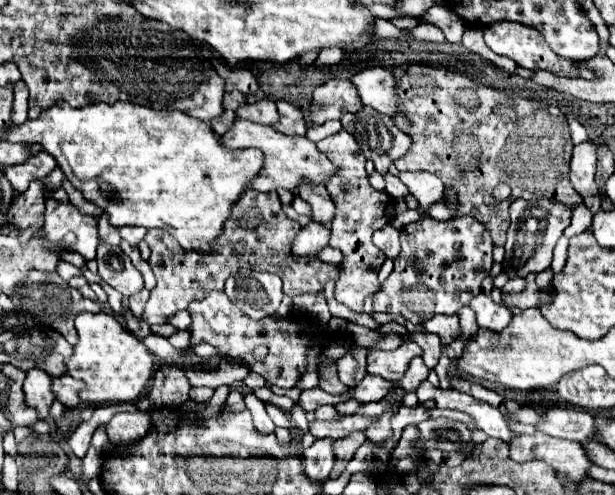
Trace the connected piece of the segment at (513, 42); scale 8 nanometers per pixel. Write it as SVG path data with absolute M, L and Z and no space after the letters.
M500 21L500 23L490 23L488 27L482 29L484 31L484 39L486 39L486 45L498 53L498 55L506 55L510 59L516 61L516 65L520 67L526 67L526 69L546 69L546 71L552 71L556 75L564 75L564 77L582 77L584 79L592 79L593 73L587 69L578 67L576 61L572 59L564 59L560 55L556 55L544 35L540 31L536 31L536 27L524 27L524 23L512 23L512 21Z

